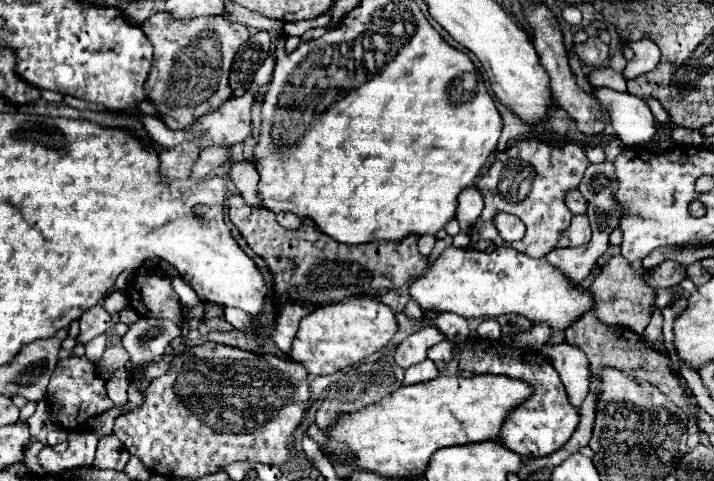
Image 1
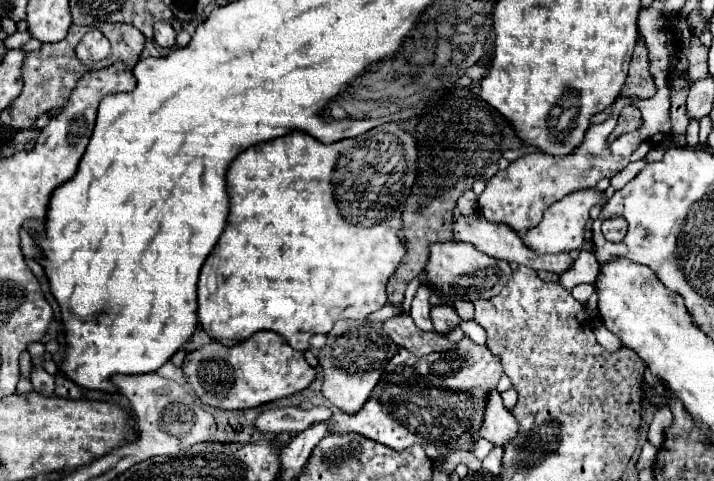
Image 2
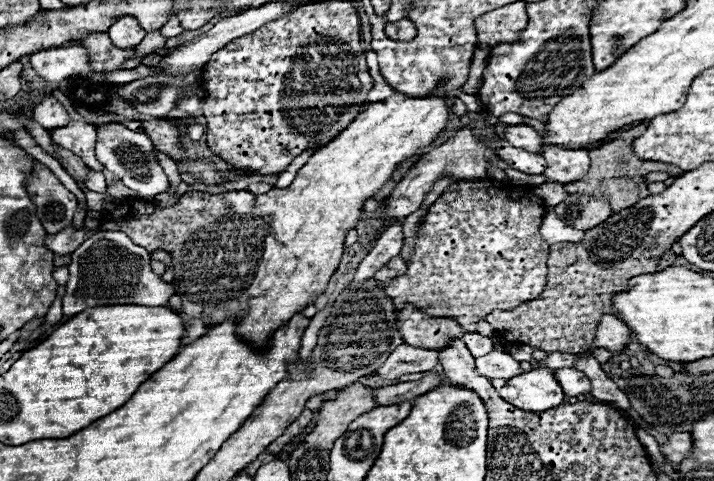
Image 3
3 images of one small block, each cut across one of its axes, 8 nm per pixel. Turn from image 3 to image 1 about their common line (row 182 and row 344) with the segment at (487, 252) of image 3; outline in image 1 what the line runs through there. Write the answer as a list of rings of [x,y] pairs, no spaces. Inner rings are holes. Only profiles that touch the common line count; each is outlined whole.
[[[472,338],[466,342],[454,342],[452,352],[454,358],[450,362],[436,362],[438,370],[456,370],[460,374],[502,374],[532,386],[532,396],[512,408],[502,422],[502,428],[498,432],[498,442],[502,446],[530,460],[548,456],[566,444],[578,426],[580,412],[568,404],[568,396],[558,372],[540,350],[508,346],[504,352],[504,344],[498,340]]]

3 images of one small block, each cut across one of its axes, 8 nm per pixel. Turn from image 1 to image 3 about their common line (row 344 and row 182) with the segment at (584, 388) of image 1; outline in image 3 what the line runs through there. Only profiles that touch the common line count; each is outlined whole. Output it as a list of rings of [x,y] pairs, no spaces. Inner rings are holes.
[[[544,146],[542,156],[548,162],[544,178],[556,184],[570,184],[584,178],[590,166],[588,150],[566,150],[562,146]]]

